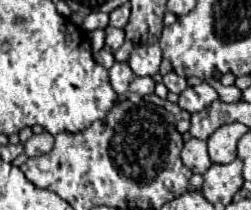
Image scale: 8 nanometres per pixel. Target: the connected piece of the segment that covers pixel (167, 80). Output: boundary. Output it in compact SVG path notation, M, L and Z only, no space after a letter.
M170 72L170 74L166 74L164 76L164 80L162 80L164 84L166 84L166 88L170 90L170 92L174 92L174 94L180 94L188 84L186 84L186 78L182 78L182 76L178 76L176 72Z

